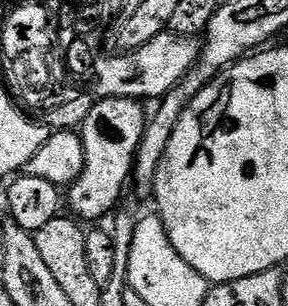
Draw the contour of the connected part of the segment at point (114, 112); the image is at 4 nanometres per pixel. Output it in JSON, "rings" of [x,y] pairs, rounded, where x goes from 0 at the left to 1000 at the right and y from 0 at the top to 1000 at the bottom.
{"rings":[[[340,324],[319,369],[306,369],[288,395],[278,418],[278,556],[236,611],[236,676],[260,690],[253,699],[274,719],[354,716],[413,673],[424,621],[438,598],[444,611],[455,595],[465,516],[514,399],[514,363],[493,350],[503,346],[472,324]]]}

